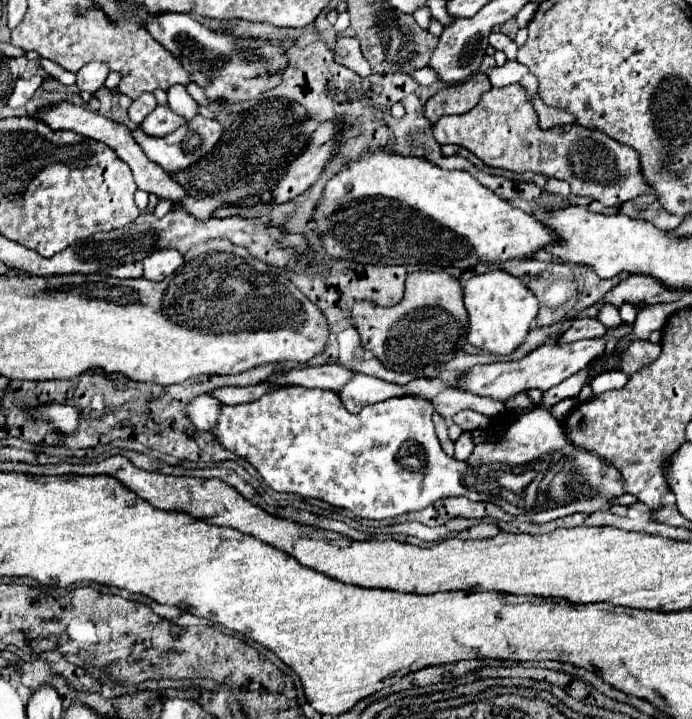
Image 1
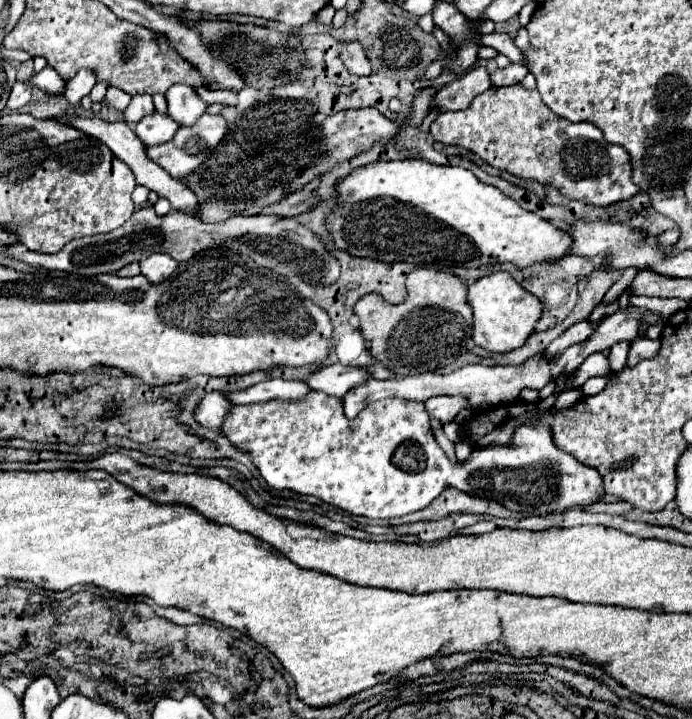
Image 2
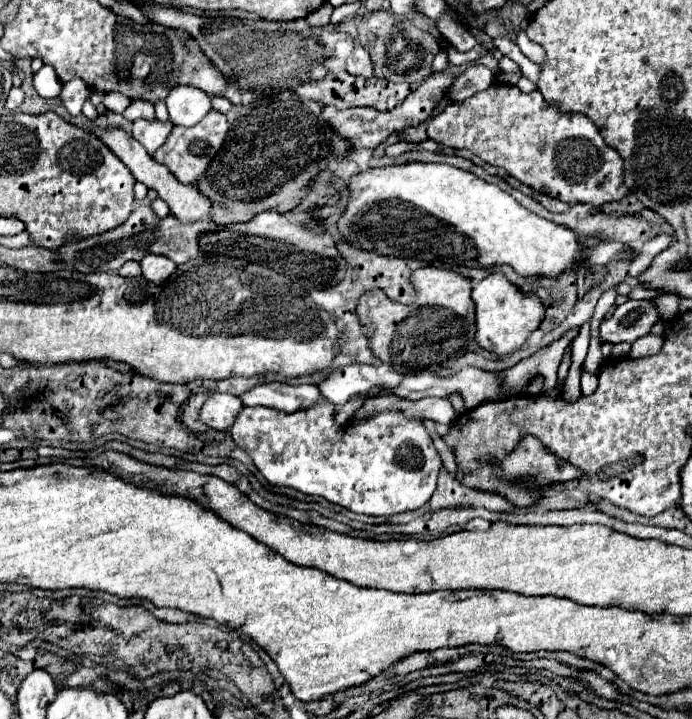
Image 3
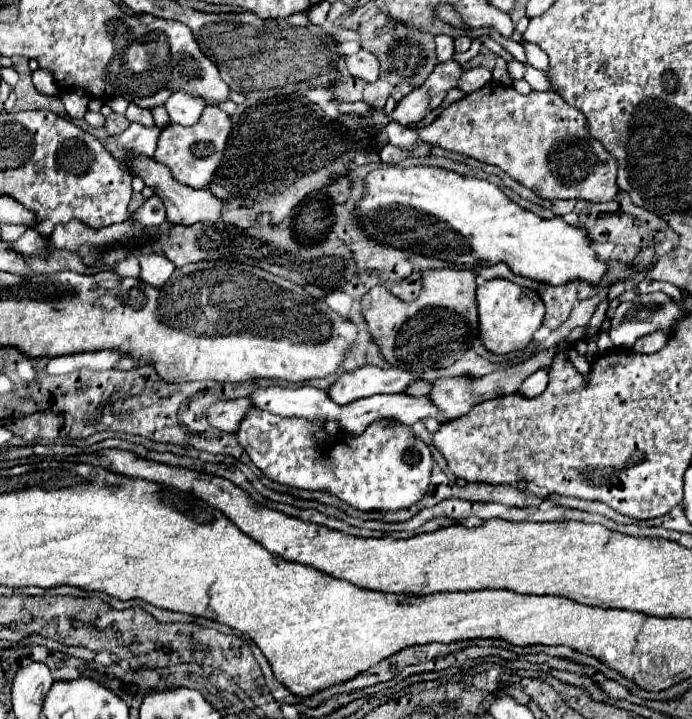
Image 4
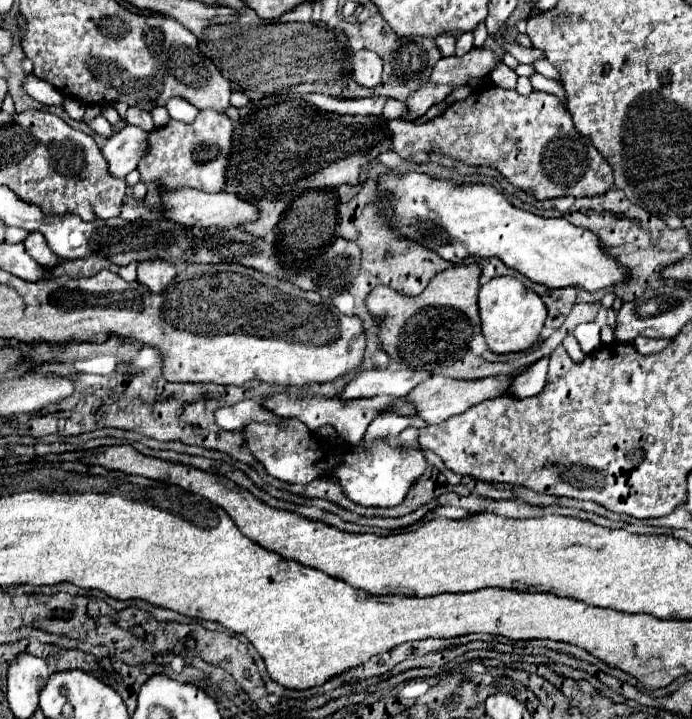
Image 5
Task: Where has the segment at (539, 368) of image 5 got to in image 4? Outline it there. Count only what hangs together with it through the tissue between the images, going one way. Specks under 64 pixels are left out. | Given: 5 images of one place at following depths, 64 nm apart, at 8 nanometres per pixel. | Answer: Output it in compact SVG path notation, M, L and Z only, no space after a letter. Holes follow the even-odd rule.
M544 370L540 372L534 372L532 376L528 376L524 380L524 384L520 386L520 394L522 396L528 396L528 398L534 398L534 396L540 396L540 392L544 392L548 384L548 374Z

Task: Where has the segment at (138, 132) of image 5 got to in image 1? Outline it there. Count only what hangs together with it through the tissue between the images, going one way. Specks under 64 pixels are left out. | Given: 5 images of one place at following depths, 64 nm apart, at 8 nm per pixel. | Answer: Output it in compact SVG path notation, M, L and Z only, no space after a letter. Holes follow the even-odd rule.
M158 106L148 120L144 120L144 124L140 124L140 128L152 136L168 136L172 130L180 128L182 124L186 124L186 120L178 114L174 114L170 110L170 106Z

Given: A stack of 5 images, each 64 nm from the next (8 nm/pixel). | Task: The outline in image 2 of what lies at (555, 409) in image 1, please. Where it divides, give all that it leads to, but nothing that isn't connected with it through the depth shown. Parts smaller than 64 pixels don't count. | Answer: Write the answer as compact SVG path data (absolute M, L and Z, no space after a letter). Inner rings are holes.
M568 388L568 390L561 392L553 405L555 409L567 409L574 406L582 399L582 391L581 389Z

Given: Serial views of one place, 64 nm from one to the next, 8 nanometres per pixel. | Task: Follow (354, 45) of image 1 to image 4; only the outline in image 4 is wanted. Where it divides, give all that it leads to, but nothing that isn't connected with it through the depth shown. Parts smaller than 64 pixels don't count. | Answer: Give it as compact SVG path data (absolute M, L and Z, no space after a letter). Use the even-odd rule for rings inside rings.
M358 50L356 54L352 54L352 56L346 58L346 64L348 64L348 72L352 76L362 78L366 82L376 82L378 80L380 64L374 58L374 54L370 54L366 50Z

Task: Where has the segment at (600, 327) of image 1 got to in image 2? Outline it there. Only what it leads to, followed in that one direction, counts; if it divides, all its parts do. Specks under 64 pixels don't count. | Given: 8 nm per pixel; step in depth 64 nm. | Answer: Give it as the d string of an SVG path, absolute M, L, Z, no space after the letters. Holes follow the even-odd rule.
M580 320L576 324L572 324L562 336L558 336L548 348L548 356L556 356L556 352L564 352L564 348L576 344L576 342L582 342L582 340L588 340L594 332L596 332L596 326L594 322L588 322L588 320Z

